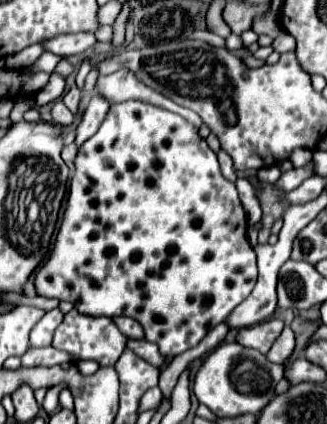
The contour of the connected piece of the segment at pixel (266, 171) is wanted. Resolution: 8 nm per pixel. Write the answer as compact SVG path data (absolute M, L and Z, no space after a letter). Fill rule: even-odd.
M265 166L257 172L257 177L264 182L269 182L271 184L275 183L281 176L281 171L278 166Z

